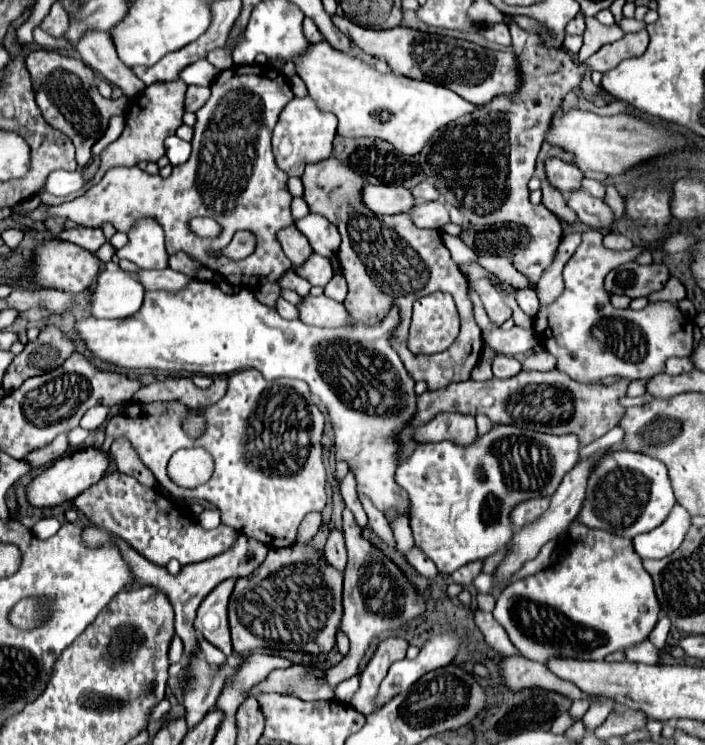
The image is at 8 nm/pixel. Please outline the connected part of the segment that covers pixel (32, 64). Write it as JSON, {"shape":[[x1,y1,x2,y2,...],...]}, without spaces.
{"shape":[[47,49,31,51,25,63,31,73,35,99,45,121,73,141,77,151,77,165,87,167,91,161,91,147,101,139,111,117,125,115,129,99,125,95,119,97,117,101,101,97,101,93,95,87,93,69,87,67,81,59,63,55,59,51,47,51]]}

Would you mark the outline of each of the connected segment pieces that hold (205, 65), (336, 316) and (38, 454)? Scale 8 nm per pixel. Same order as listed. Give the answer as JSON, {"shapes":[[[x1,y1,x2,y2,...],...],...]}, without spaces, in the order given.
{"shapes":[[[202,59,189,65,179,75,187,85,210,86,210,82,216,79,216,69,207,60]],[[307,295,305,301,297,309,299,309,299,319,305,325,313,325,313,327,349,327,353,325,353,319,345,311,343,303,337,303,325,295,319,295,319,297]],[[59,435,55,441,51,441,49,445,29,453,23,461,27,461,31,465,31,469,39,469,39,467,47,467,47,463,53,463,55,459,63,457,63,453,69,449,67,445,67,437]]]}

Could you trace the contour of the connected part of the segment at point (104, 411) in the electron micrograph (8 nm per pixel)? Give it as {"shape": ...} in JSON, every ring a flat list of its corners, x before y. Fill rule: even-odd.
{"shape":[[103,405,91,407,91,409,83,415,83,419,81,419,79,425,89,425,89,431,95,431,97,427,103,425,103,421,107,419,107,415,109,415,109,409,107,409,107,407,103,407]]}

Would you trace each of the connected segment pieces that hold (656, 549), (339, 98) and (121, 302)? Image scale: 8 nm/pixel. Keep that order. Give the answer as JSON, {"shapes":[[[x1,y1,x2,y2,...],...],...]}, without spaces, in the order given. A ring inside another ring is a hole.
{"shapes":[[[675,505,659,527,637,535,635,551,643,559,663,559,665,555,671,555,683,543,689,529,689,519,689,513,683,507]],[[327,41,309,45,295,65,297,75,305,81,317,107,339,119,339,135,383,139,399,153,407,155,417,155,439,127,477,109,477,105,467,103,451,89,437,83,409,79,393,71,379,73,361,59,345,51,335,51]],[[107,267,97,275,95,291,91,295,91,315,103,319,129,317,143,303,143,287,121,267]]]}

